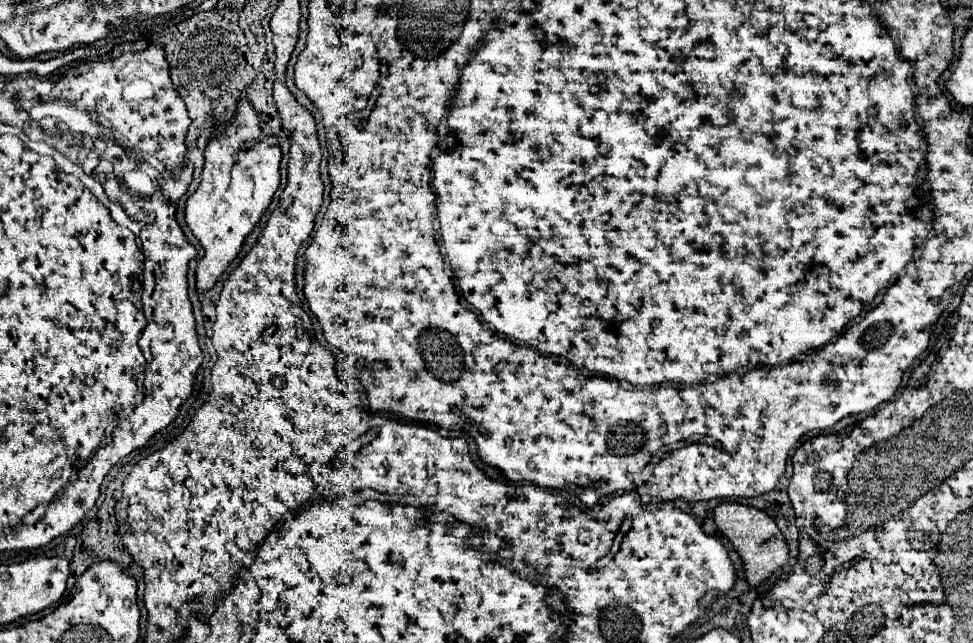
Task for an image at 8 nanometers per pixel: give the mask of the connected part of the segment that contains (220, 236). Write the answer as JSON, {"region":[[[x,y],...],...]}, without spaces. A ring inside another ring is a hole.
{"region":[[[240,99],[238,103],[238,117],[242,119],[242,135],[238,133],[240,127],[234,131],[228,131],[216,139],[212,139],[204,151],[204,167],[201,173],[200,185],[194,195],[186,201],[186,223],[204,247],[204,257],[198,261],[196,269],[196,289],[208,291],[218,277],[224,273],[224,269],[234,261],[234,257],[240,253],[244,239],[252,233],[264,211],[268,209],[274,191],[280,185],[280,159],[282,151],[274,143],[274,139],[264,139],[254,145],[248,151],[240,151],[236,155],[236,163],[232,165],[232,151],[238,151],[240,147],[246,147],[248,141],[258,141],[262,137],[256,111],[252,111],[252,105],[248,99]],[[228,167],[230,171],[230,185],[228,185]]]}

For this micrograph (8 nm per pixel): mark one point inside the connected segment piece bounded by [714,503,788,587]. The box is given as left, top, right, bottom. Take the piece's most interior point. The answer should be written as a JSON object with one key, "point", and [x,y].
{"point":[754,535]}

